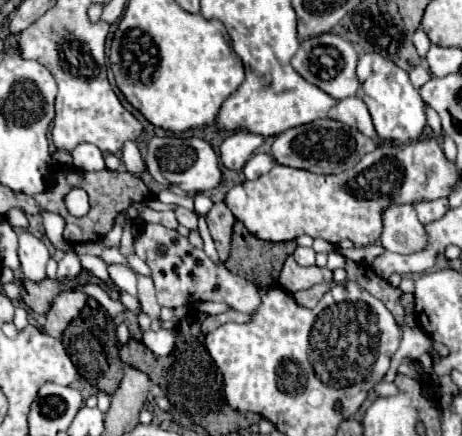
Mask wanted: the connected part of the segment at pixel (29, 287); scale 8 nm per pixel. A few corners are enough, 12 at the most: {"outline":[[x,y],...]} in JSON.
{"outline":[[22,280],[20,294],[26,306],[46,314],[60,282]]}

